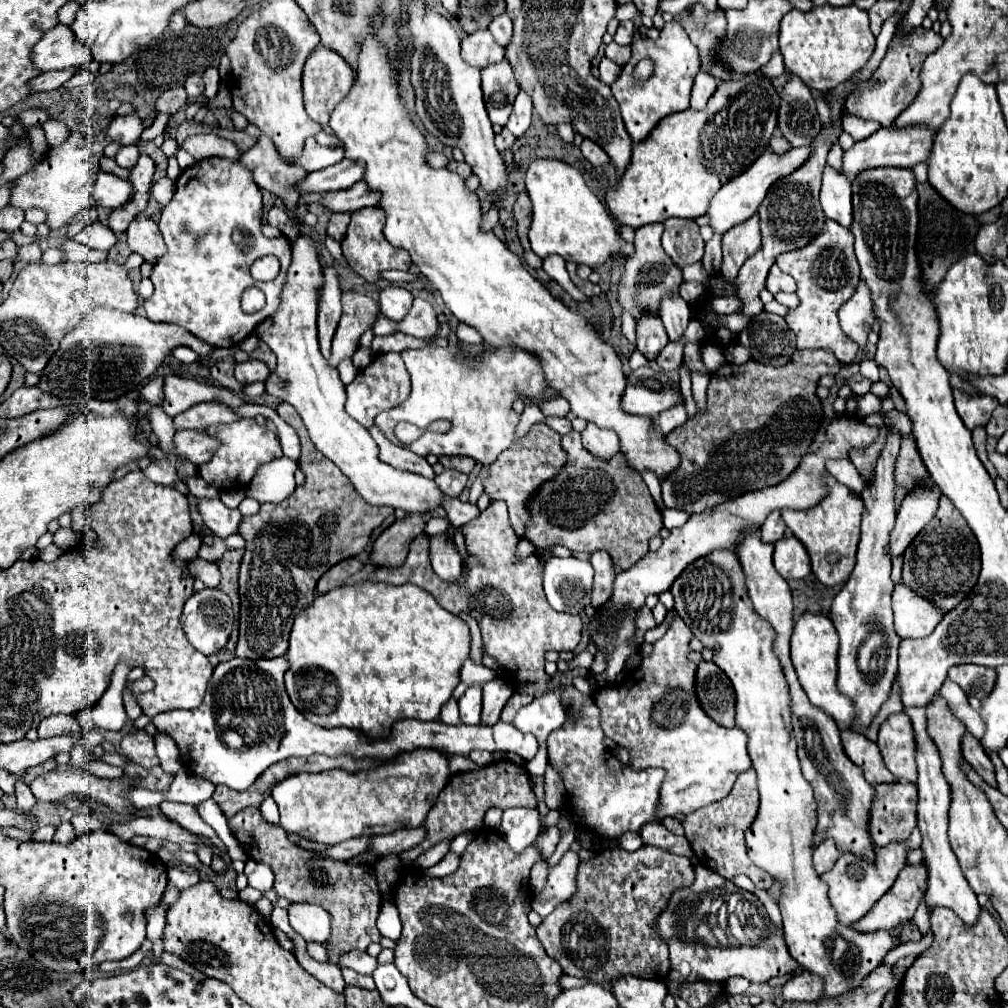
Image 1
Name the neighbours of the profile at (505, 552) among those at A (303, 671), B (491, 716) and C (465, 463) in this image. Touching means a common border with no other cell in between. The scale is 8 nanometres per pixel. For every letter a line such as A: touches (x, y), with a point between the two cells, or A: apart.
A: touches (421, 588)
B: touches (507, 680)
C: apart

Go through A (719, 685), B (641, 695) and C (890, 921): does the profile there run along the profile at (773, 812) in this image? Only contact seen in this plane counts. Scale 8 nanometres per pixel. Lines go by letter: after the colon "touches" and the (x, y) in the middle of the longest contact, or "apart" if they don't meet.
A: touches (727, 678)
B: touches (746, 744)
C: touches (870, 930)

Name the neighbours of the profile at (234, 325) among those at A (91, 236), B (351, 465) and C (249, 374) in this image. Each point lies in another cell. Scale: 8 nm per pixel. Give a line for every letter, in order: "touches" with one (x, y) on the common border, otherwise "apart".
A: apart
B: touches (284, 281)
C: apart

